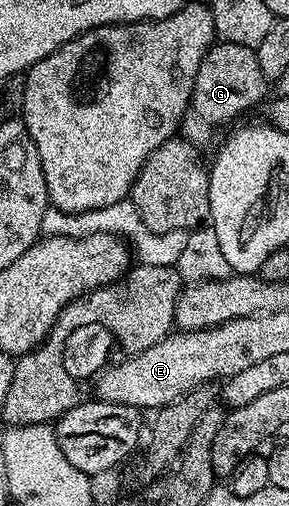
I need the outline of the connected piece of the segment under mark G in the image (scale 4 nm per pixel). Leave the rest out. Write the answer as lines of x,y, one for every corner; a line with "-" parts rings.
219,41
201,61
201,69
197,69
190,110
196,111
207,123
227,123
259,102
262,104
268,98
267,87
269,80
261,73
261,61
257,61
254,47

